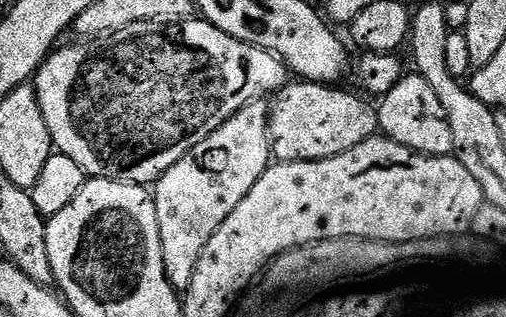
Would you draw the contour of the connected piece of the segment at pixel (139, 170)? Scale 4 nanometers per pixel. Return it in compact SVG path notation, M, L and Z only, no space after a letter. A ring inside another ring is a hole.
M185 17L179 21L131 23L120 31L111 32L110 37L105 38L103 41L89 43L92 43L89 47L84 43L80 43L77 47L64 47L61 51L59 49L53 50L48 58L40 64L34 76L34 86L38 97L38 105L42 109L46 121L46 129L50 129L53 148L59 154L70 157L70 161L78 161L78 165L84 170L85 176L93 179L119 179L141 185L155 184L160 175L174 161L178 161L188 152L188 142L195 140L201 133L207 132L221 116L233 115L242 110L247 103L264 97L260 95L266 94L267 91L269 93L278 92L283 87L287 87L290 82L290 68L275 52L268 51L265 47L254 47L251 43L238 41L234 37L222 33L222 29L218 29L203 17Z

